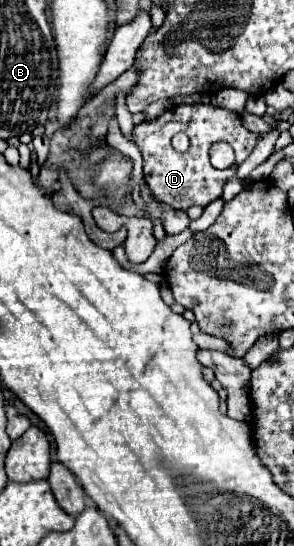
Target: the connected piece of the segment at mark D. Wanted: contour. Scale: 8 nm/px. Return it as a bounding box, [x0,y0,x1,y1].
[134,104,260,210]

